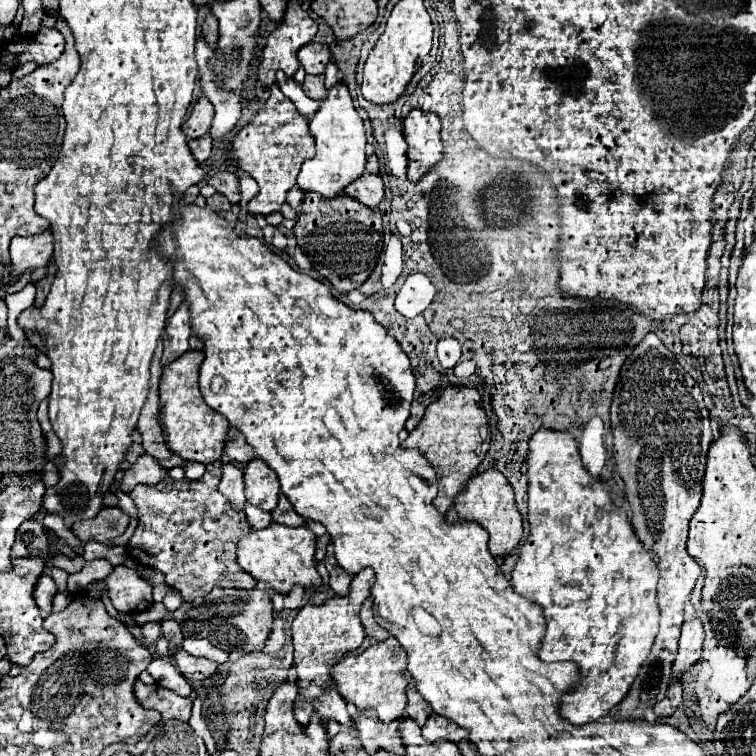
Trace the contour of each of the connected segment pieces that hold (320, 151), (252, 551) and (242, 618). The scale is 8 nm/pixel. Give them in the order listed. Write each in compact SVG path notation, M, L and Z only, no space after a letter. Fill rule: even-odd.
M336 83L328 89L328 97L310 119L310 133L316 139L316 153L312 159L304 161L298 175L298 185L302 191L316 191L322 197L334 197L342 193L348 183L360 177L366 163L364 121L354 109L354 101L348 93L346 83Z
M270 523L264 529L250 529L250 533L240 539L238 545L238 565L246 569L254 579L268 583L278 593L288 593L292 585L304 585L304 587L318 587L320 575L316 571L314 561L314 533L306 527L288 527L280 523Z
M214 587L204 599L182 603L174 613L172 619L180 625L184 637L194 639L208 639L212 645L216 645L222 651L262 651L270 633L272 633L272 621L274 621L274 609L272 599L266 591L260 589L222 589Z

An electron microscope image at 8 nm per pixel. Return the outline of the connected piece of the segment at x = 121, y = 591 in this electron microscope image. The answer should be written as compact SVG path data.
M114 567L104 579L112 605L124 613L140 613L152 605L152 585L130 567Z

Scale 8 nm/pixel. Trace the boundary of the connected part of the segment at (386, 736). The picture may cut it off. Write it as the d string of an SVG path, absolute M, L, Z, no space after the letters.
M364 709L354 717L354 729L358 731L358 739L366 753L374 755L380 747L390 751L390 741L398 735L398 719L392 723L382 723L374 709Z

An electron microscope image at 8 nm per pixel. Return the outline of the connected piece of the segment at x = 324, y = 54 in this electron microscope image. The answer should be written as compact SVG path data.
M308 43L298 51L298 61L306 69L306 73L312 73L312 75L324 73L324 67L330 59L332 59L330 49L322 43Z

